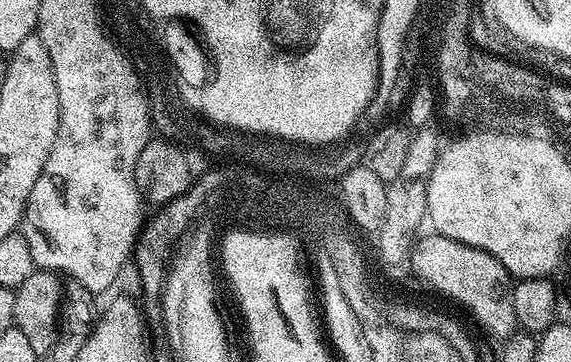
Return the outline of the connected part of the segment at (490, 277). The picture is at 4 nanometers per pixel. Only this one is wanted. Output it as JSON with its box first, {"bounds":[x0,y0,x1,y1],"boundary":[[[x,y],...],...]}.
{"bounds":[415,238,519,339],"boundary":[[[430,238],[430,241],[423,241],[422,245],[419,245],[415,254],[415,265],[421,273],[421,277],[433,282],[439,289],[444,289],[446,294],[453,294],[454,297],[461,298],[466,312],[487,334],[490,332],[492,336],[502,337],[501,339],[509,339],[514,336],[519,324],[516,319],[516,311],[512,311],[512,295],[510,294],[512,278],[505,267],[492,255],[471,245],[460,243],[456,239],[443,241],[443,238]]]}

